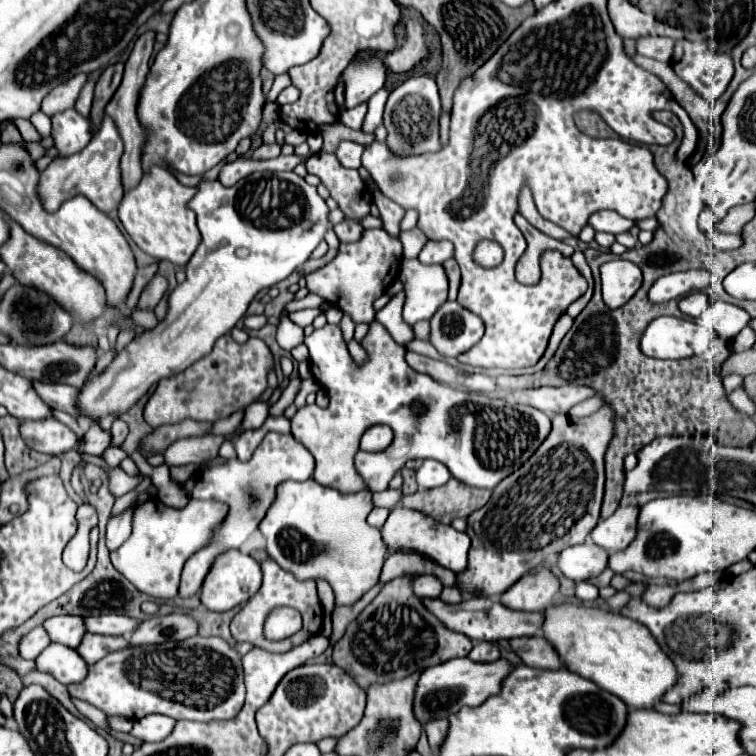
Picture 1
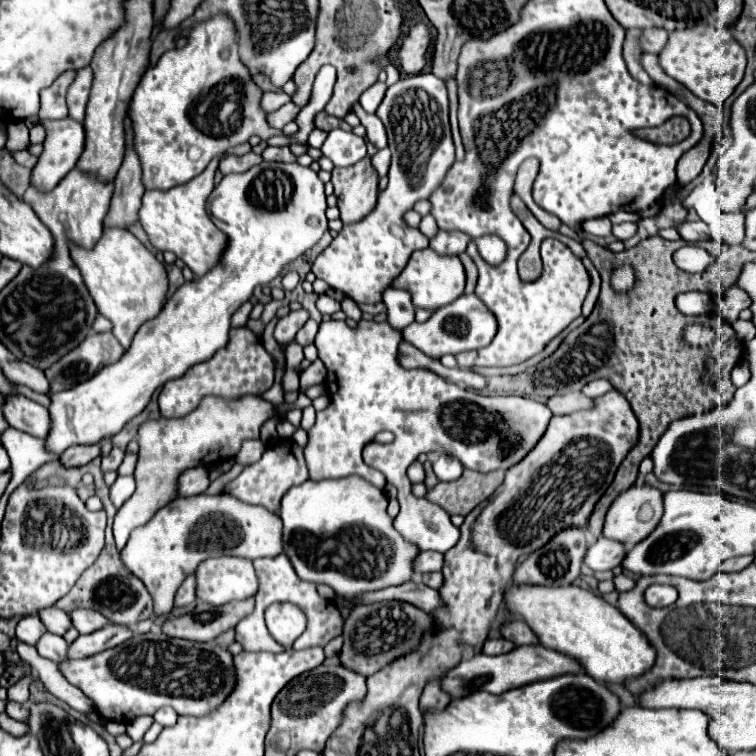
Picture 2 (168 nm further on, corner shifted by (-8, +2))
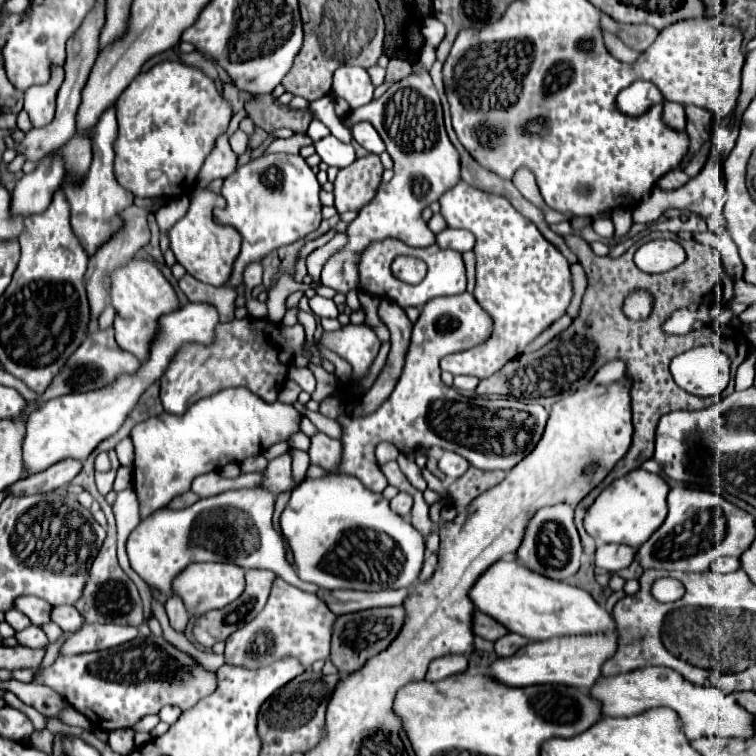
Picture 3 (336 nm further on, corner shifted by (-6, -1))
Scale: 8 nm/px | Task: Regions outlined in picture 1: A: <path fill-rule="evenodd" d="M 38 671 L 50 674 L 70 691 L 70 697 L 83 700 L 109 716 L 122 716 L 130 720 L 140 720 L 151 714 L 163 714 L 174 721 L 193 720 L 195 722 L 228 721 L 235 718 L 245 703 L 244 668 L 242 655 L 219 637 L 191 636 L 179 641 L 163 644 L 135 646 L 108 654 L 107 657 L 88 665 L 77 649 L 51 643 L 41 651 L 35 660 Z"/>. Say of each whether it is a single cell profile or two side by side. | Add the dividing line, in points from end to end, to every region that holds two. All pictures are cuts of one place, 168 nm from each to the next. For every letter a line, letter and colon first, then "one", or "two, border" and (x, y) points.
A: two, border (89, 665), (86, 677), (79, 682), (67, 686)

